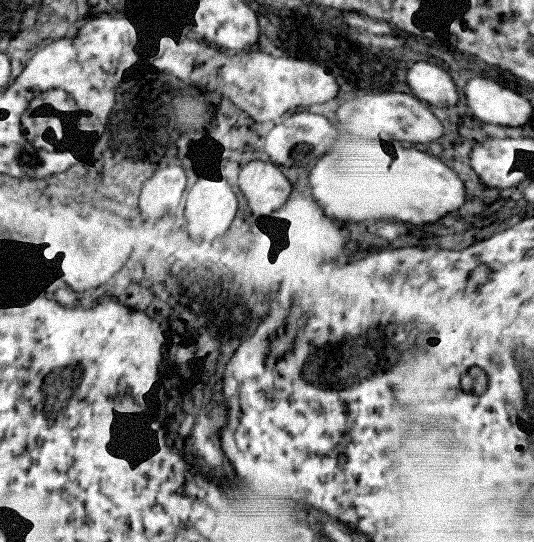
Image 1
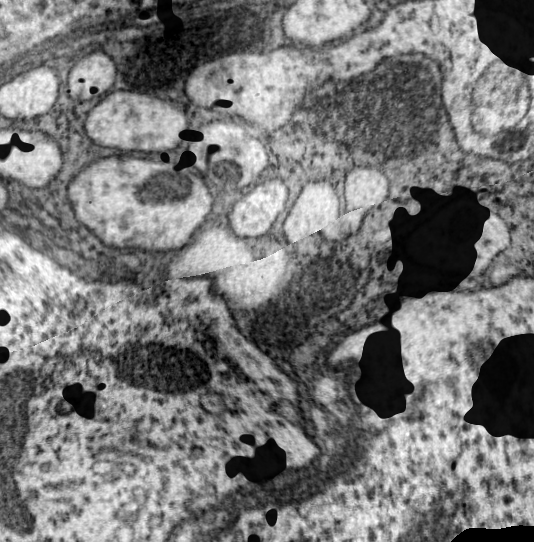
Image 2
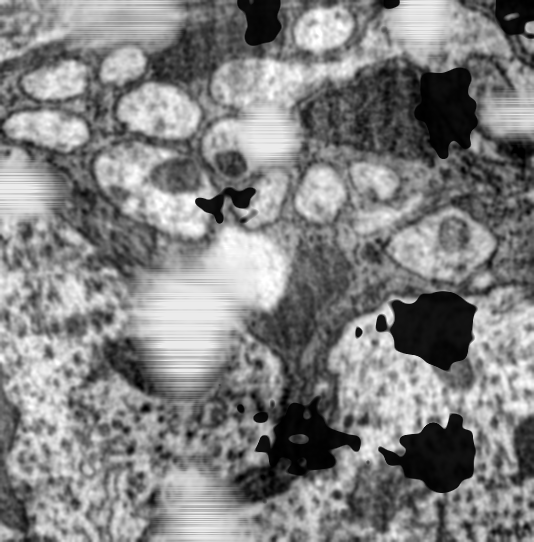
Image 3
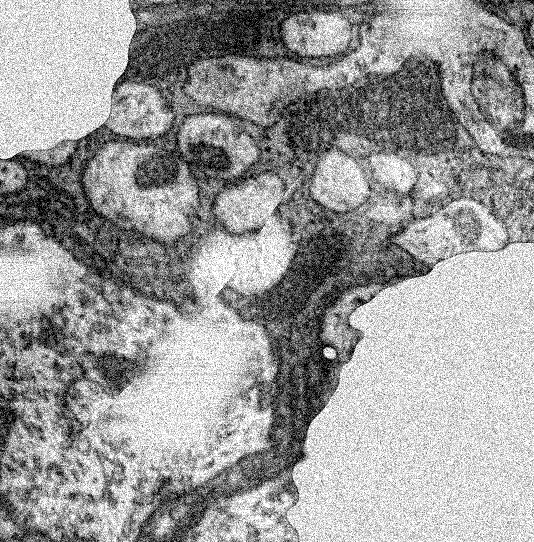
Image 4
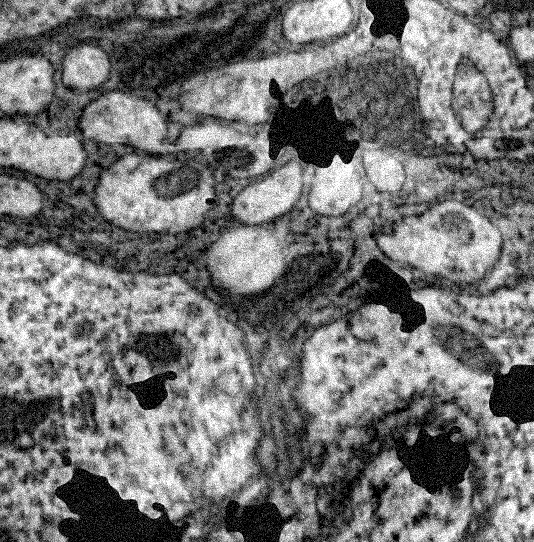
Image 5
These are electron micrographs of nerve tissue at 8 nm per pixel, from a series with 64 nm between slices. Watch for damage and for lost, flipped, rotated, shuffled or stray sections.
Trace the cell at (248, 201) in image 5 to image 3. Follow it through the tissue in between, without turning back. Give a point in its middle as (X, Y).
(263, 203)

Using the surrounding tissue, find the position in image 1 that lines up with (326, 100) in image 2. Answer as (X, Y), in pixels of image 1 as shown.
(220, 98)

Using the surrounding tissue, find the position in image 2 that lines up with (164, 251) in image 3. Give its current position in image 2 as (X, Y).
(137, 269)

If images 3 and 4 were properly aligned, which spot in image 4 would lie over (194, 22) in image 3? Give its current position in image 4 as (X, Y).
(170, 21)

